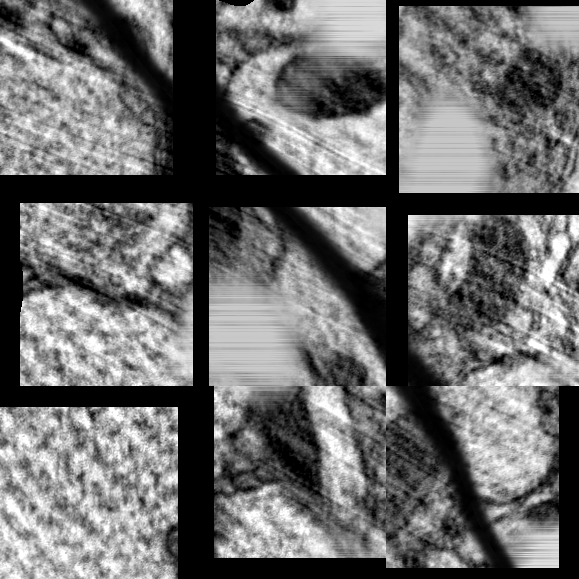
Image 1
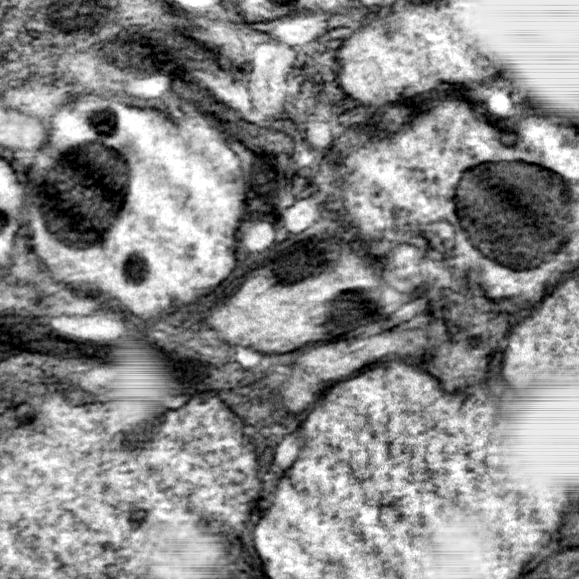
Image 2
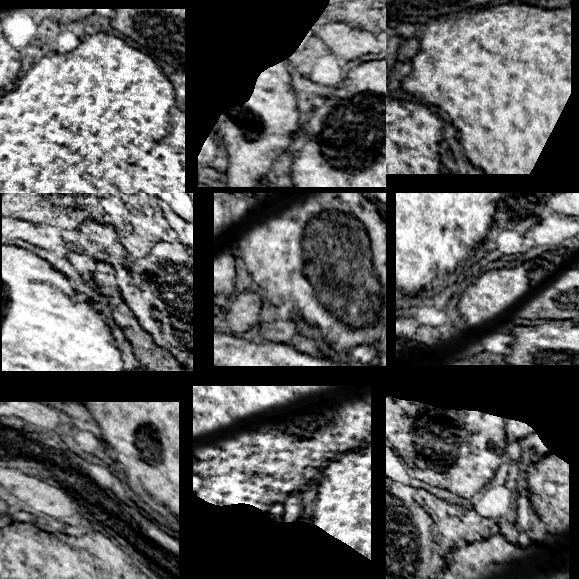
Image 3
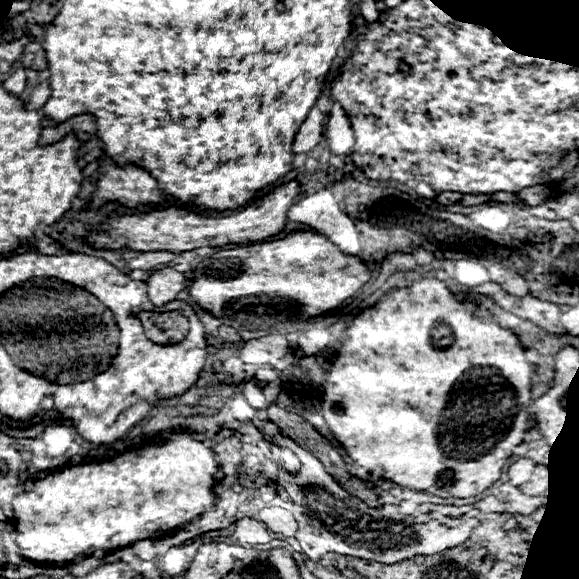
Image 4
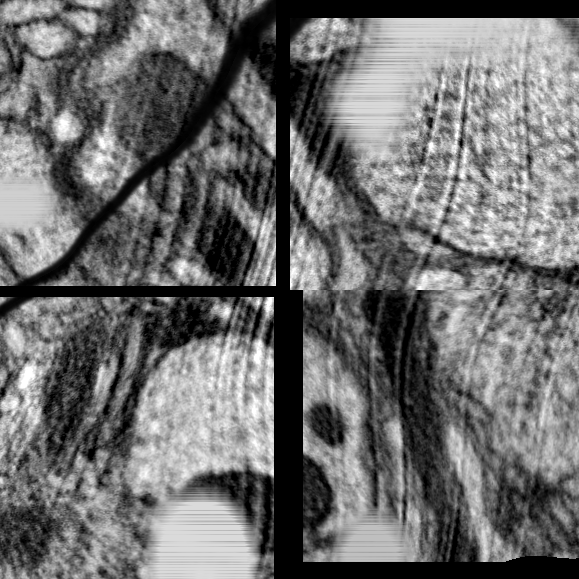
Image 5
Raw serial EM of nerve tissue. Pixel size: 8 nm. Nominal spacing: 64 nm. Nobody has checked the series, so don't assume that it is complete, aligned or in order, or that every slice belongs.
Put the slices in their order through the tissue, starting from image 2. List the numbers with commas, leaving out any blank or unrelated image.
2, 4, 5, 1, 3

